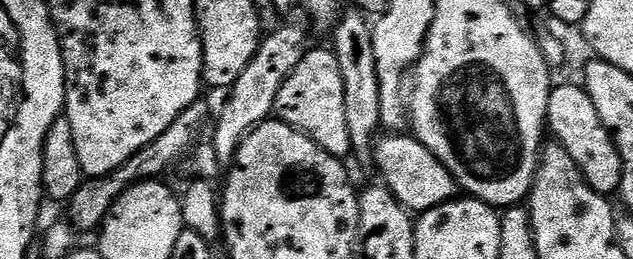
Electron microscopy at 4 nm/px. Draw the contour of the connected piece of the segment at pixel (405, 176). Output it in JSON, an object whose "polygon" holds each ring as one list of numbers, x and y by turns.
{"polygon":[[385,134,374,148,374,167,380,170,380,175,384,178,381,179,383,186,409,212,423,213,457,198,456,178,444,168,438,157,434,157,434,153,430,153,430,149,426,149,426,145,422,145,411,134]]}

